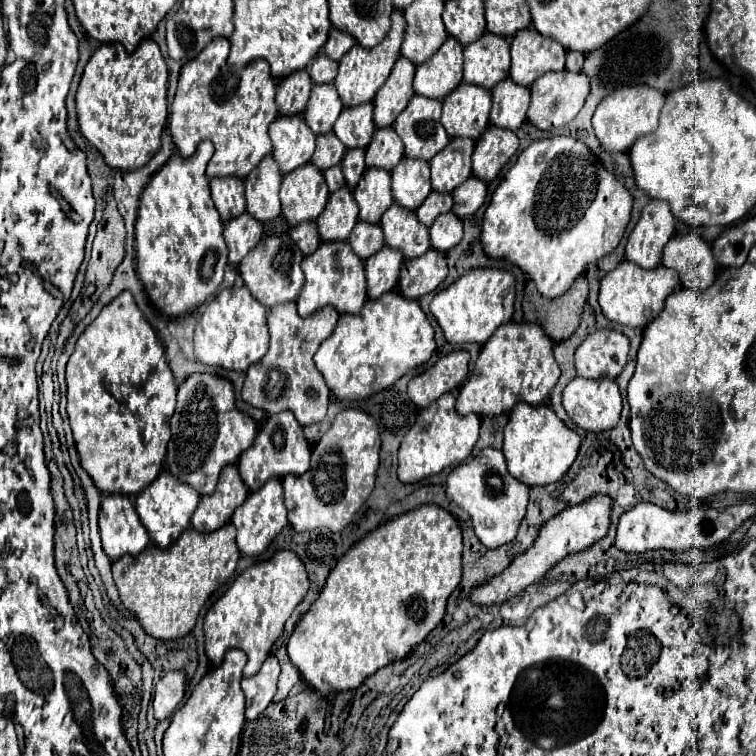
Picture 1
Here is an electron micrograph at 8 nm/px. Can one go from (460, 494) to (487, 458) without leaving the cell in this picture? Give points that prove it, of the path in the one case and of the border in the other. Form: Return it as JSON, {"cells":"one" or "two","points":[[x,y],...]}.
{"cells":"one","points":[[467,474]]}

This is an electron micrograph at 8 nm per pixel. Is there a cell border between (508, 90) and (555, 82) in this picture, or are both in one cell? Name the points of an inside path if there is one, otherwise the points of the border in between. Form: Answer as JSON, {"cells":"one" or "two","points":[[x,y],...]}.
{"cells":"two","points":[[527,120],[528,107],[530,106],[531,101],[531,93],[529,88]]}

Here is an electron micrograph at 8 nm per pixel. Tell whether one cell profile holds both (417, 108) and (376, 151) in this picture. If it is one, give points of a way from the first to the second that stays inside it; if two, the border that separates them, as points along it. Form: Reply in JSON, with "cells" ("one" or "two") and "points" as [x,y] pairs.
{"cells":"two","points":[[393,126],[393,128],[396,130],[396,133],[400,136],[400,139],[402,139],[405,156]]}

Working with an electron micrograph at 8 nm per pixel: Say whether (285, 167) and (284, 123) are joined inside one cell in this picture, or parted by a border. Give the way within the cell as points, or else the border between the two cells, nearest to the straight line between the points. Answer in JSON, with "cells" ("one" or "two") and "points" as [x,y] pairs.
{"cells":"one","points":[[283,165],[281,144],[276,130]]}

